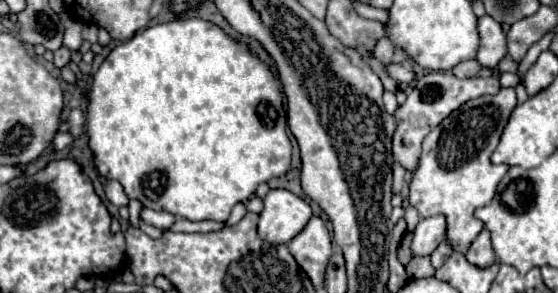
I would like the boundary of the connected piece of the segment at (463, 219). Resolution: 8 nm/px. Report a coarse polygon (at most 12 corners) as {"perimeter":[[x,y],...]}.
{"perimeter":[[514,88],[462,104],[424,138],[410,182],[464,254],[510,170],[494,166]]}

